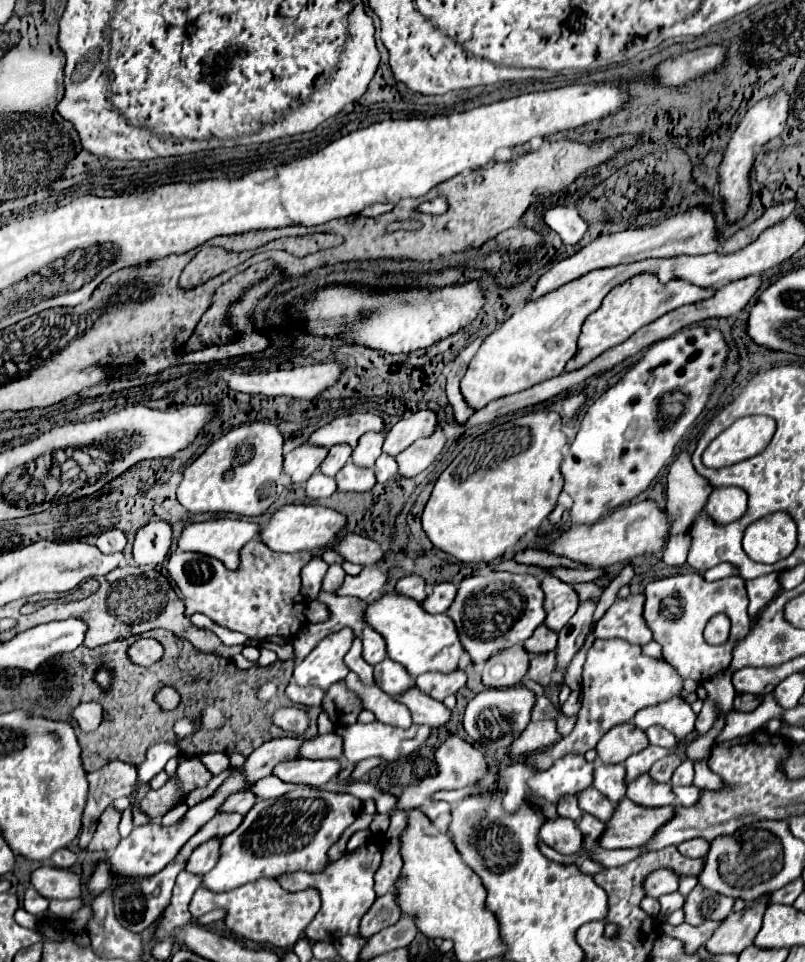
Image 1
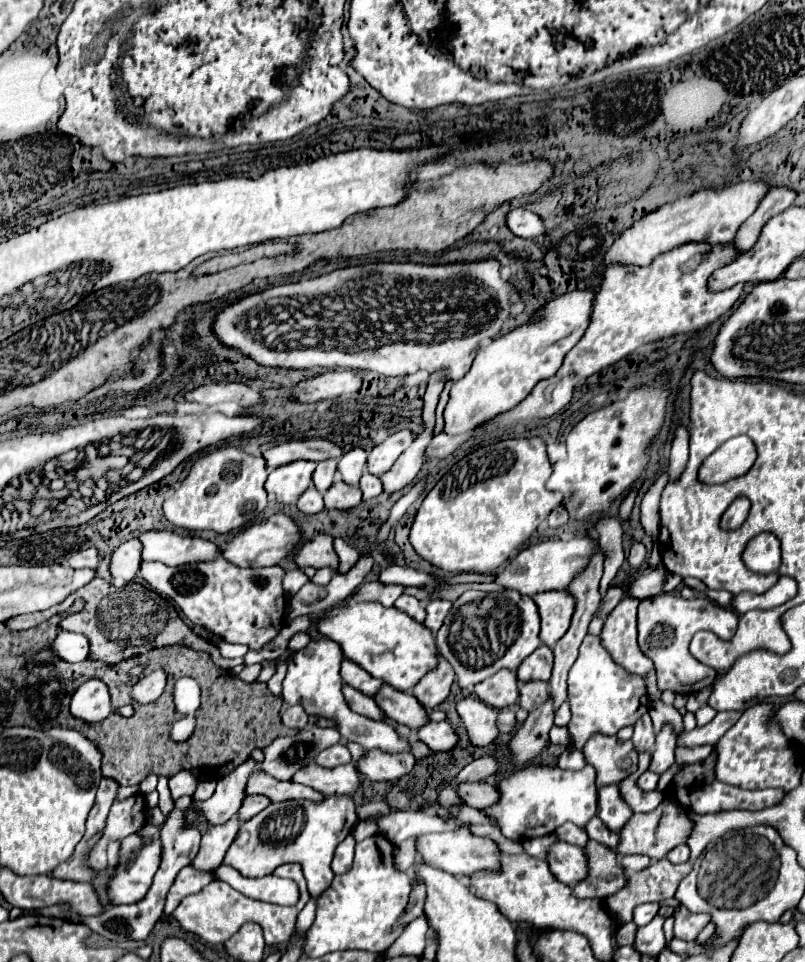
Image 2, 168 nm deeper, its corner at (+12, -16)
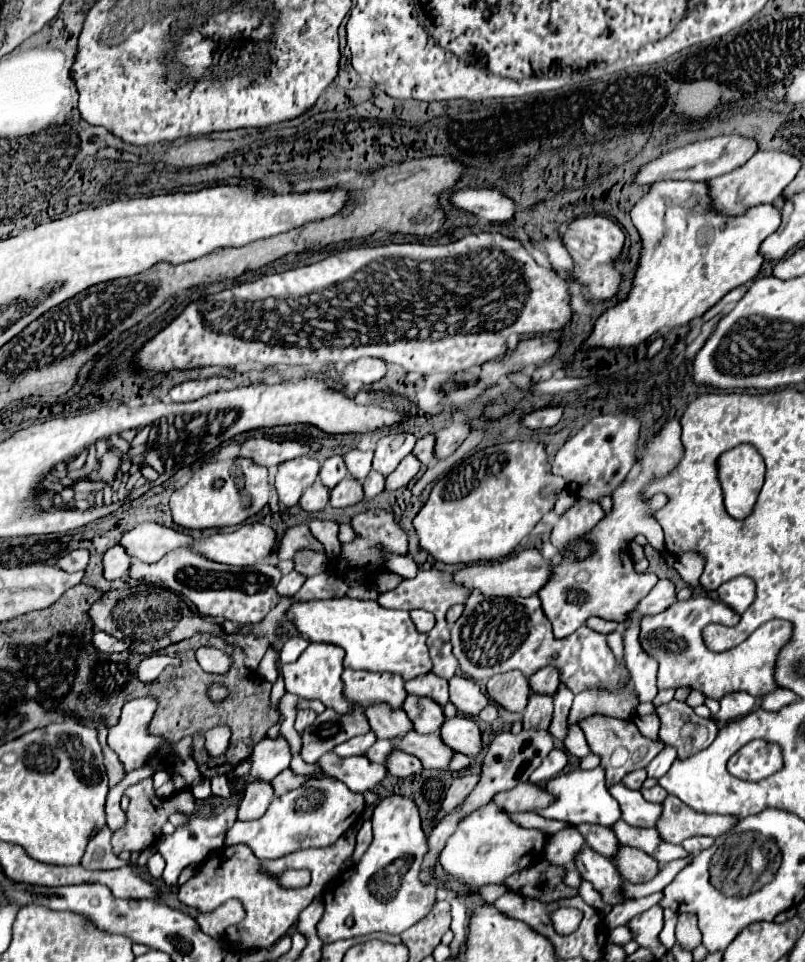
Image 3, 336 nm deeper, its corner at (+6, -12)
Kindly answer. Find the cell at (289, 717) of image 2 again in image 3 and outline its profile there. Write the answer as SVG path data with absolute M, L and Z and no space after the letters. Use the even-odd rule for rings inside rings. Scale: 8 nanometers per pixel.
M300 710L296 714L296 730L304 732L306 726L310 726L316 720L316 712L314 710Z

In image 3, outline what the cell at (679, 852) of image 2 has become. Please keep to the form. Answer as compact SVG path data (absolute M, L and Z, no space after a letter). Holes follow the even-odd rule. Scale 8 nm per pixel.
M694 836L694 838L688 838L682 842L682 846L694 856L706 848L710 848L714 844L714 838L704 838L704 836Z

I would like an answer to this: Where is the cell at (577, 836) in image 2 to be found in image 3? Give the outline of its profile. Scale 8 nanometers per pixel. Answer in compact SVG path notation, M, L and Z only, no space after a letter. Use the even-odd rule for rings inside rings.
M580 824L576 828L586 836L586 844L594 852L598 852L606 858L614 858L618 854L620 842L614 836L612 828L606 828L606 826L600 826L600 824Z

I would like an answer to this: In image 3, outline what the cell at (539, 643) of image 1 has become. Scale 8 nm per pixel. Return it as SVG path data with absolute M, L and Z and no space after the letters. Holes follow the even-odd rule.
M544 668L542 672L530 676L530 688L536 694L554 696L558 686L560 686L560 680L558 680L558 674L554 672L554 668Z

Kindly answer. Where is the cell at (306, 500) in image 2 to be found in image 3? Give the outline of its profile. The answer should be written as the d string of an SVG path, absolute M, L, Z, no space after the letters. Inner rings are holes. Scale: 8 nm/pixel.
M316 480L312 486L308 486L300 498L300 506L306 512L314 512L314 510L322 510L330 500L330 490Z

